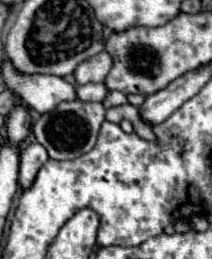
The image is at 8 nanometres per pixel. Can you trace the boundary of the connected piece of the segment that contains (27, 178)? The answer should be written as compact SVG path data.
M30 143L20 151L20 185L22 189L30 187L38 169L48 161L48 153L40 143Z

